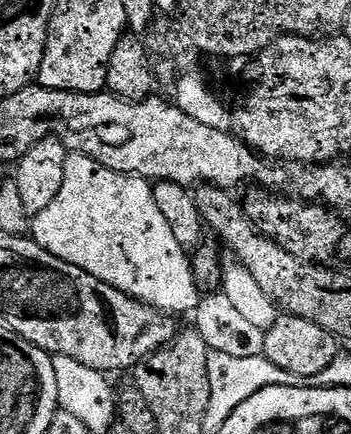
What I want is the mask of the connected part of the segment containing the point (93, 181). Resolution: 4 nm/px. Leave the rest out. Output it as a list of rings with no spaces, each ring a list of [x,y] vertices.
[[[69,153],[66,160],[66,168],[64,169],[64,179],[62,180],[62,188],[58,188],[58,196],[54,196],[54,200],[50,200],[48,207],[42,213],[35,215],[30,222],[30,234],[34,241],[42,248],[46,248],[46,252],[50,252],[54,256],[58,256],[58,260],[66,260],[66,264],[74,264],[78,268],[82,268],[86,272],[90,272],[90,276],[94,276],[98,281],[110,284],[114,288],[123,290],[129,298],[137,298],[140,302],[154,307],[161,312],[176,312],[172,310],[180,310],[183,306],[195,308],[202,297],[201,287],[197,286],[195,275],[192,273],[192,266],[189,255],[185,247],[178,244],[178,240],[174,240],[174,232],[170,232],[170,224],[166,224],[162,212],[158,209],[158,204],[154,204],[154,192],[152,191],[153,183],[146,178],[137,178],[134,174],[119,174],[110,168],[106,168],[102,164],[98,164],[94,160],[90,160],[85,154]]]

